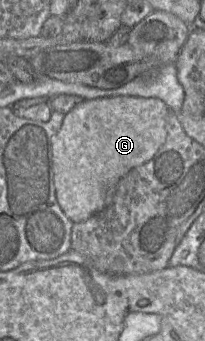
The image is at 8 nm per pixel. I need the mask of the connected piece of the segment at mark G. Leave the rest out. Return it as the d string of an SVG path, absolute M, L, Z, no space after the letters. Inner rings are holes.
M117 96L84 100L64 116L60 130L52 137L52 168L56 199L64 214L73 222L79 223L109 206L121 178L131 169L149 161L166 141L166 120L169 107L158 98L142 98L132 96Z

